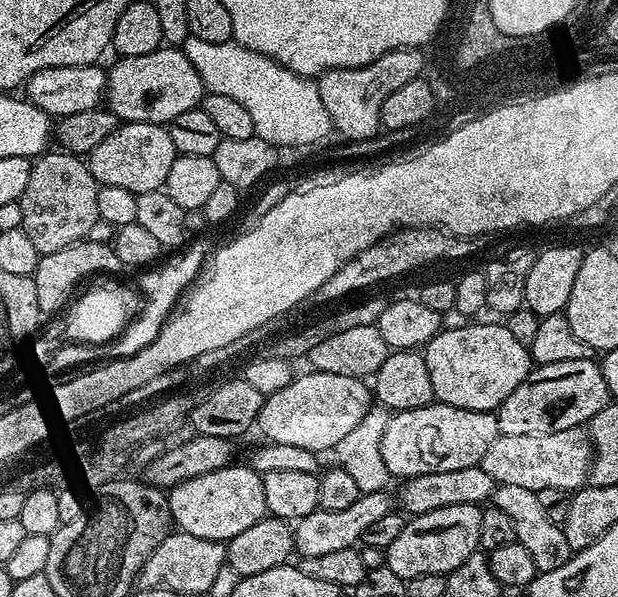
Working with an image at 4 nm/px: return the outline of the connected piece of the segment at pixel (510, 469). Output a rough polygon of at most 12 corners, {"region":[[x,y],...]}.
{"region":[[584,427],[498,435],[480,467],[494,485],[584,488]]}

